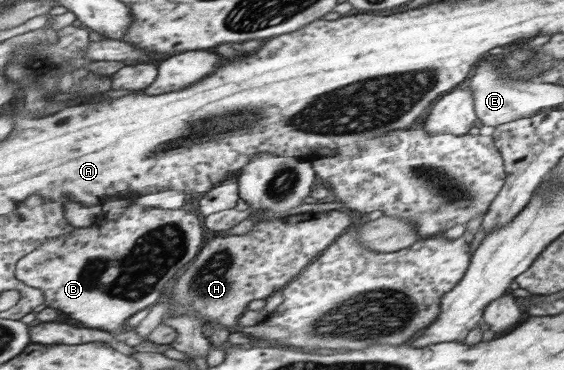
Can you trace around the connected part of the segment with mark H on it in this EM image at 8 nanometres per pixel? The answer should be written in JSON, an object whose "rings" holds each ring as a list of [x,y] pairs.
{"rings":[[[329,211],[323,216],[313,216],[313,220],[303,218],[279,218],[279,219],[259,219],[255,227],[245,235],[230,233],[222,236],[212,234],[209,241],[205,243],[201,254],[191,263],[189,269],[185,270],[181,277],[174,283],[173,310],[172,316],[185,316],[185,314],[195,314],[205,318],[206,322],[213,322],[217,318],[219,324],[231,326],[231,318],[237,325],[241,316],[249,311],[251,302],[273,296],[277,290],[283,290],[290,282],[296,280],[309,265],[311,260],[317,258],[321,250],[325,250],[336,239],[345,232],[345,228],[351,224],[351,218],[345,211]]]}

